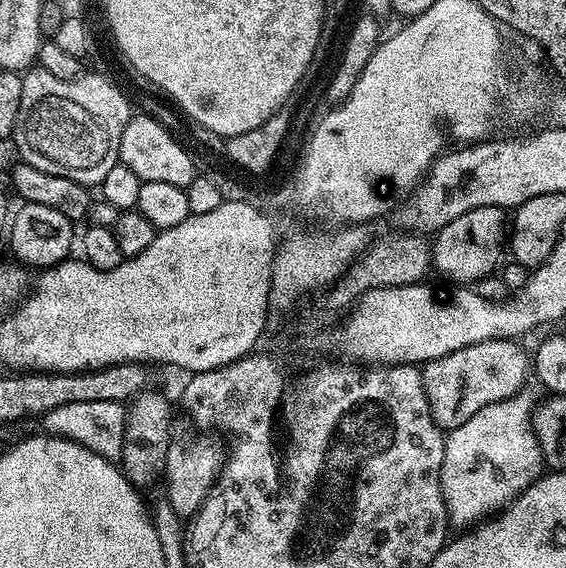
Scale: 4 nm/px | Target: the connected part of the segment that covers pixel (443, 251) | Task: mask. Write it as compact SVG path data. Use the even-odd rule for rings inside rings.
M490 205L453 219L453 223L449 223L434 234L434 268L436 270L439 268L451 283L474 283L483 277L492 276L504 260L505 242L509 237L508 226L506 224L503 226L503 217L505 217L504 210Z

